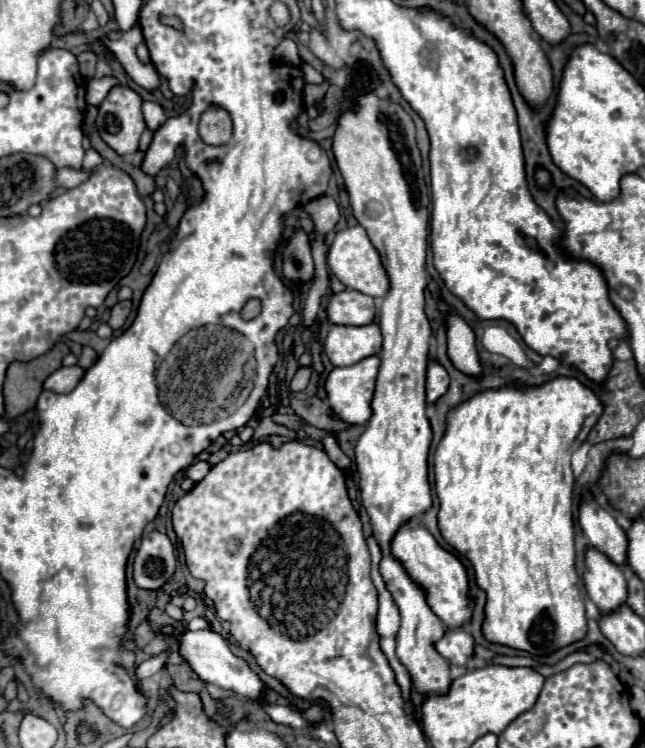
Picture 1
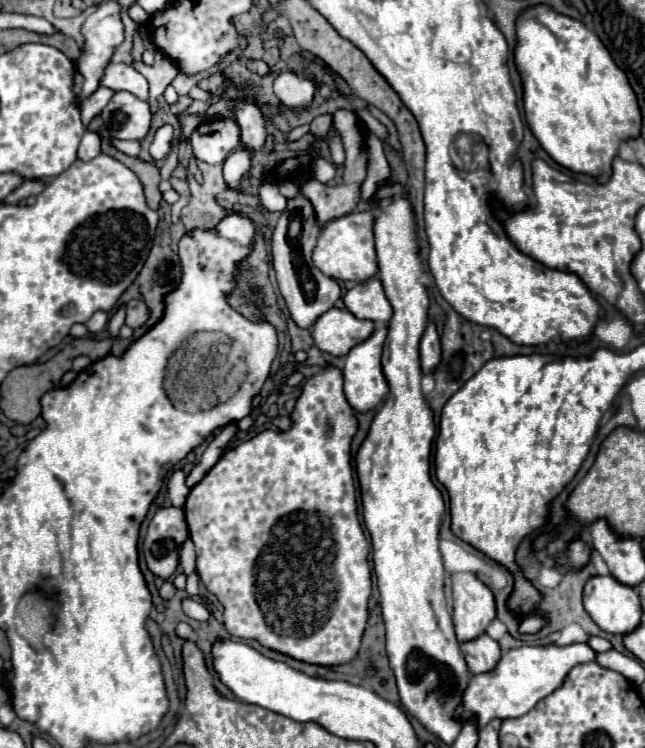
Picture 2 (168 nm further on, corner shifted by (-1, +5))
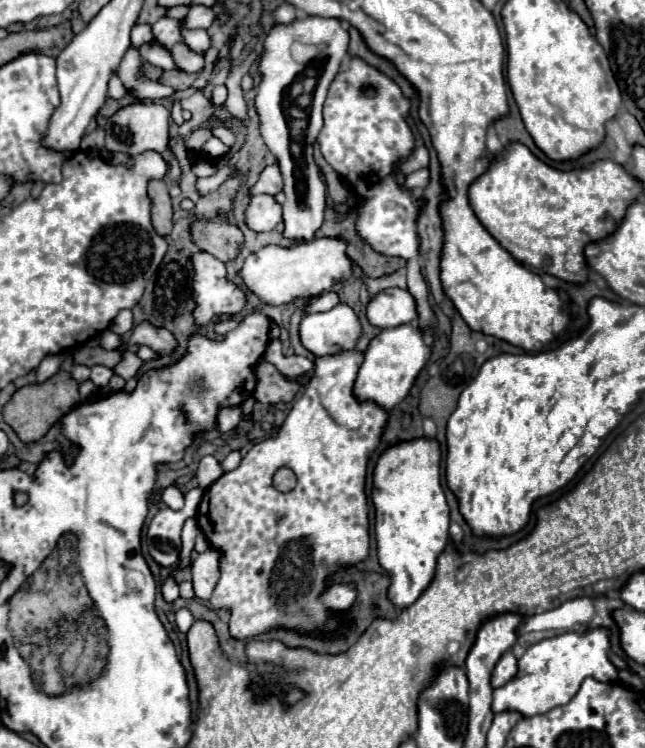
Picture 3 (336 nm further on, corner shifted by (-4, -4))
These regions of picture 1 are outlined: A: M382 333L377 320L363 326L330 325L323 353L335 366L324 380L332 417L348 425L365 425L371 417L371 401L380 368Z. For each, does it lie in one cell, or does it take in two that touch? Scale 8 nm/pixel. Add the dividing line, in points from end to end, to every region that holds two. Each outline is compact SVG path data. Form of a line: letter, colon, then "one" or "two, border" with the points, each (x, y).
A: two, border (378, 355), (369, 355), (351, 365), (335, 367)

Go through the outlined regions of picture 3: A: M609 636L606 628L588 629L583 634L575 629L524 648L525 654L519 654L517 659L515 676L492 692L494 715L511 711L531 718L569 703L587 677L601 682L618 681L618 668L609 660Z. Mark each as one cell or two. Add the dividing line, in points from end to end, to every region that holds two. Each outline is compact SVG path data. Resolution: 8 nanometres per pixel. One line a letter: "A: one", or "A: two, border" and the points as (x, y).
A: one

